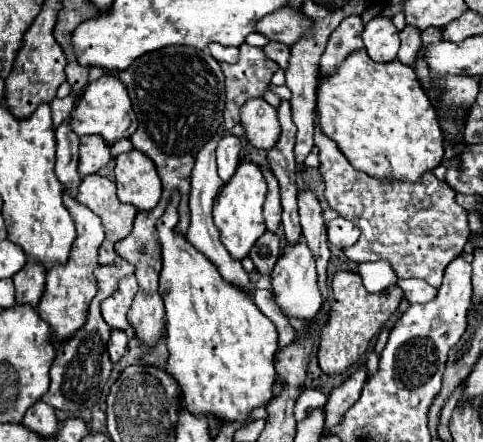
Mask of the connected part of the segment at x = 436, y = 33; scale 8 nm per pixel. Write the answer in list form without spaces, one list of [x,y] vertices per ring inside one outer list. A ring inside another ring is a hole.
[[[430,26],[422,32],[422,44],[428,46],[428,44],[436,44],[436,42],[442,42],[444,36],[442,36],[442,28],[436,28],[436,26]]]

